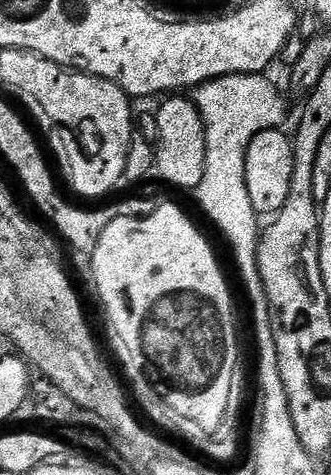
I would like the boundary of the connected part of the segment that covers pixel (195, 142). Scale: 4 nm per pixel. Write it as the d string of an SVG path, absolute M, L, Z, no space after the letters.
M169 96L157 110L157 138L155 137L155 174L181 190L196 191L205 175L207 140L205 122L197 110L196 101L185 96Z

